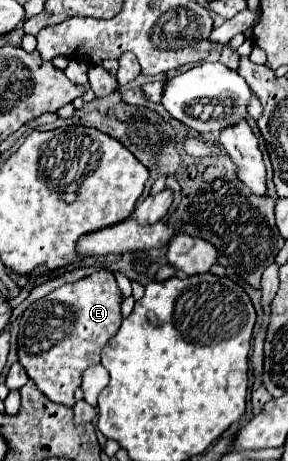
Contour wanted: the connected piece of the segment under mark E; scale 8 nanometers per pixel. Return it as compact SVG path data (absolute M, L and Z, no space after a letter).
M103 269L99 273L93 273L89 277L75 281L73 285L67 283L51 291L49 295L31 303L23 311L19 321L19 361L43 395L47 395L55 403L63 403L69 407L75 405L73 393L81 385L83 371L101 361L101 349L119 331L119 325L123 321L121 301L123 301L123 295L121 295L121 289L117 287L113 273Z

